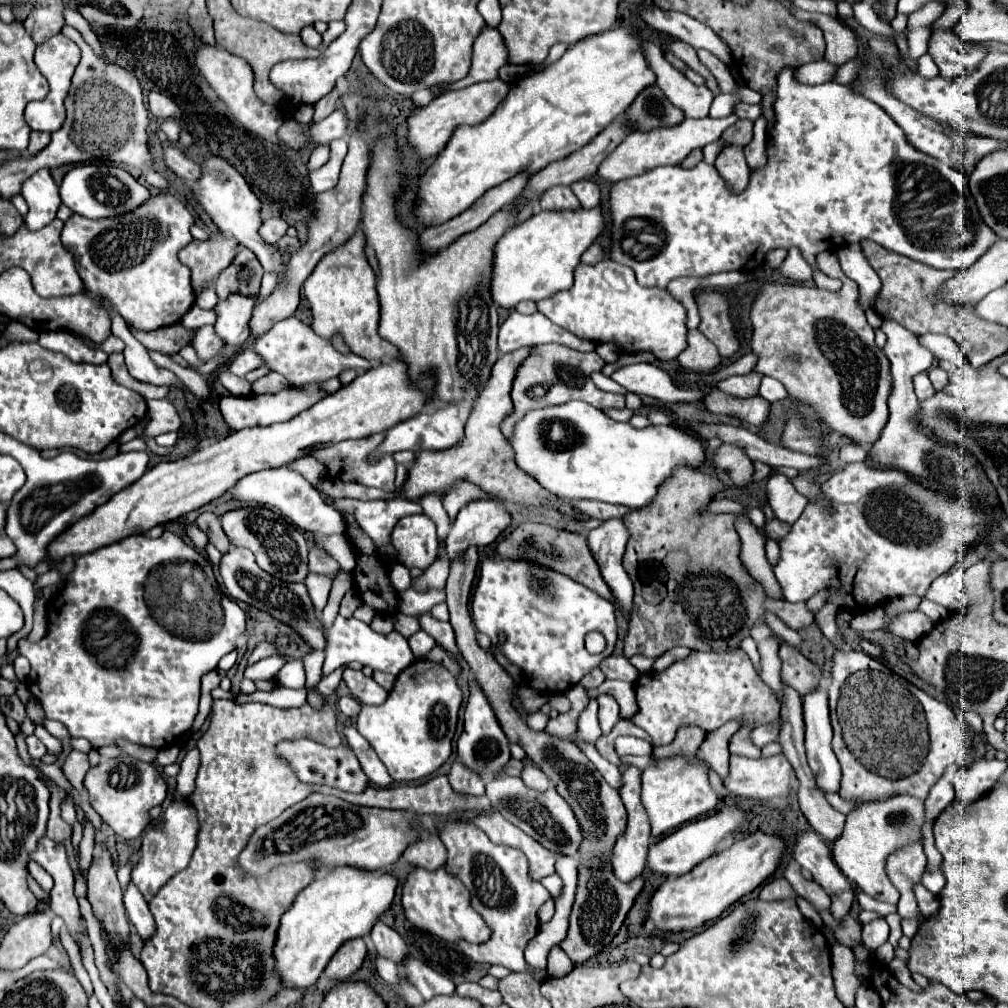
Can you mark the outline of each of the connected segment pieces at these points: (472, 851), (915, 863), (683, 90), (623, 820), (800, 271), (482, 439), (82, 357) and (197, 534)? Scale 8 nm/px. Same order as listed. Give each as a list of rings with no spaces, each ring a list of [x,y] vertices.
[[[455,822],[439,830],[439,838],[443,840],[449,858],[445,870],[459,878],[471,894],[471,906],[485,918],[485,924],[491,928],[491,936],[487,942],[471,944],[471,942],[457,942],[457,946],[475,962],[485,964],[501,964],[511,972],[529,970],[525,966],[525,946],[537,934],[539,920],[537,910],[543,902],[549,900],[549,892],[541,886],[541,882],[529,876],[529,862],[525,854],[511,846],[497,846],[493,844],[487,834],[471,824]]]
[[[923,838],[917,842],[909,842],[907,848],[899,848],[887,858],[887,876],[901,894],[897,904],[901,916],[919,916],[919,908],[913,894],[913,882],[921,880],[925,864],[927,858],[923,852]]]
[[[645,42],[645,54],[653,72],[657,74],[657,86],[665,92],[669,102],[683,110],[685,118],[705,118],[709,116],[709,106],[713,102],[711,90],[707,86],[697,86],[689,82],[677,68],[673,68],[665,56],[661,46],[653,42]]]
[[[471,546],[461,556],[457,556],[451,562],[451,574],[447,578],[447,606],[451,616],[451,626],[455,628],[457,646],[467,660],[475,680],[485,690],[489,700],[493,702],[493,710],[497,714],[497,720],[507,734],[509,742],[515,742],[523,746],[529,760],[539,764],[539,768],[547,774],[547,778],[553,782],[557,792],[565,798],[565,802],[571,806],[571,810],[577,816],[577,822],[581,826],[581,854],[579,854],[579,884],[577,884],[577,898],[573,904],[571,920],[569,920],[569,932],[567,938],[559,944],[565,954],[573,962],[587,962],[595,954],[599,954],[617,934],[621,928],[629,908],[633,906],[635,896],[643,888],[643,876],[635,878],[633,882],[621,882],[613,874],[611,864],[611,850],[615,846],[615,838],[619,838],[625,832],[627,826],[627,810],[621,802],[621,796],[617,790],[613,790],[603,778],[601,772],[585,758],[585,754],[571,742],[559,740],[555,736],[549,736],[547,732],[533,732],[527,728],[525,720],[517,714],[517,710],[511,704],[515,682],[513,678],[497,664],[493,656],[489,656],[483,648],[475,642],[475,626],[469,614],[469,596],[473,588],[473,580],[480,563],[477,547]]]
[[[789,248],[789,256],[779,266],[779,272],[781,272],[781,276],[785,276],[787,280],[797,282],[797,284],[803,284],[803,282],[813,280],[813,270],[803,260],[803,256],[801,256],[801,252],[797,248]]]
[[[525,346],[525,350],[515,350],[513,354],[503,354],[493,370],[491,370],[491,378],[489,382],[483,386],[481,394],[477,396],[477,402],[471,408],[471,416],[465,424],[465,438],[461,438],[461,442],[457,446],[451,446],[449,450],[425,450],[417,456],[415,464],[409,468],[409,478],[407,484],[403,488],[403,496],[409,500],[417,500],[419,496],[427,494],[427,492],[445,492],[453,486],[455,480],[471,480],[477,486],[481,486],[487,494],[497,496],[503,502],[509,502],[517,508],[537,508],[537,506],[547,506],[547,508],[555,508],[557,512],[565,514],[571,520],[577,522],[585,522],[589,520],[587,514],[575,510],[571,506],[569,500],[557,498],[553,494],[549,494],[535,478],[529,478],[529,474],[523,474],[523,470],[515,464],[513,458],[513,448],[509,446],[509,442],[503,438],[499,426],[503,422],[503,418],[507,418],[513,412],[513,402],[509,398],[509,390],[513,386],[513,378],[517,374],[517,368],[521,366],[521,362],[527,358],[527,354],[533,348]]]
[[[43,332],[39,336],[39,344],[51,352],[61,352],[73,362],[87,362],[87,364],[105,364],[107,354],[103,350],[93,350],[81,340],[77,340],[69,332]]]
[[[187,524],[185,528],[187,528],[187,536],[191,538],[191,542],[193,542],[199,550],[205,550],[205,546],[207,546],[207,542],[209,542],[207,536],[205,536],[195,524]]]

